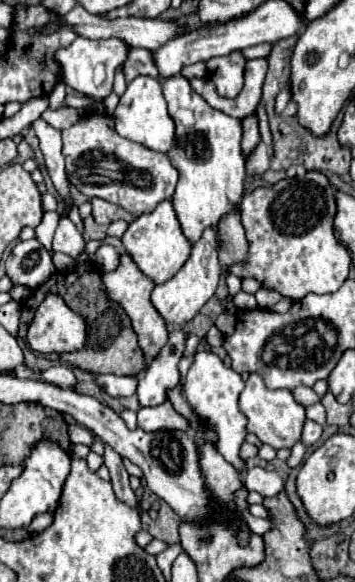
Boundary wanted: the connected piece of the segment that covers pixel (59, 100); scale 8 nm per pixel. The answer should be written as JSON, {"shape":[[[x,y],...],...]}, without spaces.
{"shape":[[[57,85],[57,89],[53,89],[53,93],[49,93],[49,109],[61,109],[65,107],[65,85]]]}

